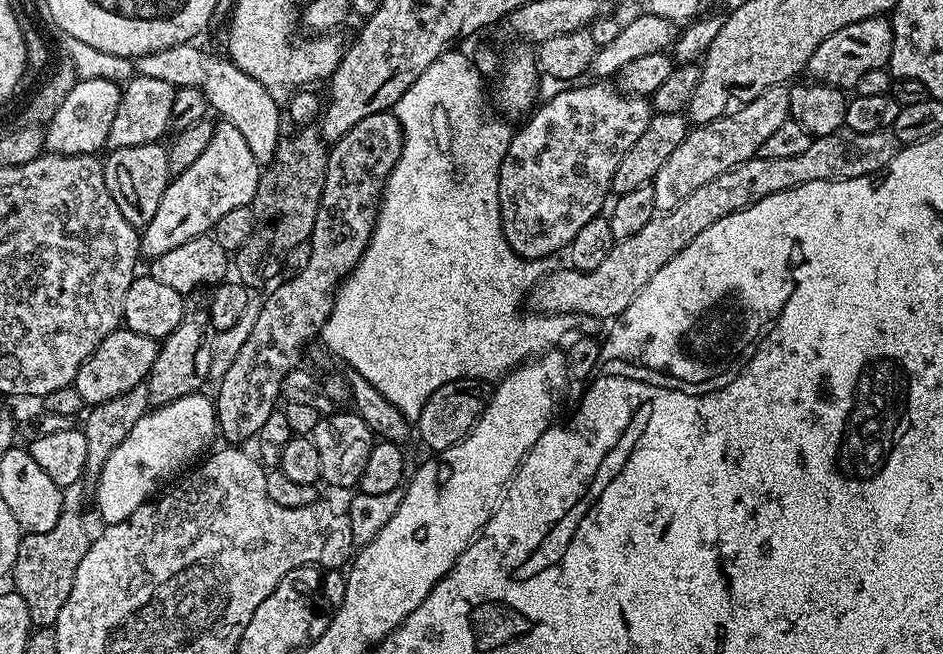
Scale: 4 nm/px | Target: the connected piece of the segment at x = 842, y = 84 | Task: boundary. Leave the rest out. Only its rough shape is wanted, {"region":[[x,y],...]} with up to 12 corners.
{"region":[[887,19],[854,22],[808,60],[813,81],[855,89],[892,52]]}

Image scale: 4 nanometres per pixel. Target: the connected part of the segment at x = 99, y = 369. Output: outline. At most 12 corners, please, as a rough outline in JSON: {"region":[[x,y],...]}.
{"region":[[115,328],[74,381],[85,405],[147,381],[160,352],[150,336]]}

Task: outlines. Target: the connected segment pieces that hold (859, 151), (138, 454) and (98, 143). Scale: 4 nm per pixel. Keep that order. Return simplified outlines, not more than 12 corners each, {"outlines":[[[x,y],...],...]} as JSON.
{"outlines":[[[842,127],[795,158],[710,178],[615,241],[594,270],[565,266],[531,311],[618,317],[706,226],[806,182],[875,177],[891,131]],[[215,403],[145,412],[100,471],[105,525],[152,500],[217,432]],[[78,79],[43,147],[91,156],[108,143],[121,85]]]}

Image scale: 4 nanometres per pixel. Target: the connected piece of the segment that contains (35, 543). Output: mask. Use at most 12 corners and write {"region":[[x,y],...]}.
{"region":[[81,513],[21,535],[10,580],[55,625],[89,543]]}

